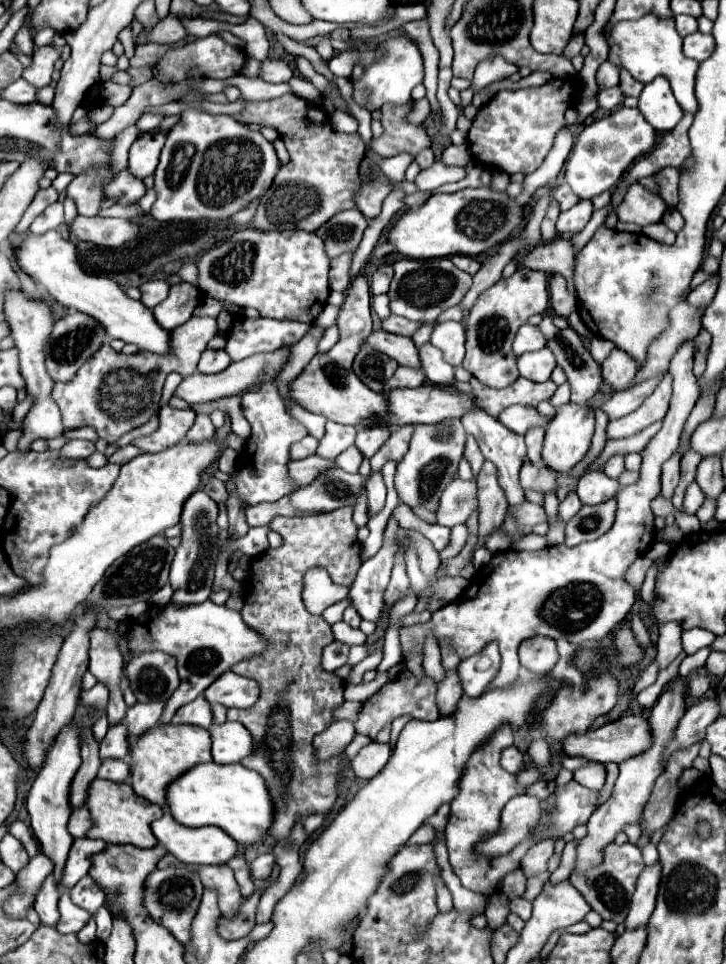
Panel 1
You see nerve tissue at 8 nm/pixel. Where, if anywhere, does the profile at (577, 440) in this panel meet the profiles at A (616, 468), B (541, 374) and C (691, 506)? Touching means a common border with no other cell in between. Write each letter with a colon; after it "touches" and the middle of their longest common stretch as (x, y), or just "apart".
A: apart
B: apart
C: apart

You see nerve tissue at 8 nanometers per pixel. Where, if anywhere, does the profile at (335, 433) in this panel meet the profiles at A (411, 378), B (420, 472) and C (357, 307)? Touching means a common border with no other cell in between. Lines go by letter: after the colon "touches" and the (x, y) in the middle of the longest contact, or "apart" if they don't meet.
A: apart
B: apart
C: touches (343, 423)

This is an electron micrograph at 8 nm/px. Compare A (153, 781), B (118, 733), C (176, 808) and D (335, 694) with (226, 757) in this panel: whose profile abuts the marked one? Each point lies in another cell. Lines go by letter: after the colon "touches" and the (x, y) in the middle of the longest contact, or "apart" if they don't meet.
A: touches (211, 745)
B: apart
C: touches (226, 764)
D: touches (248, 731)

